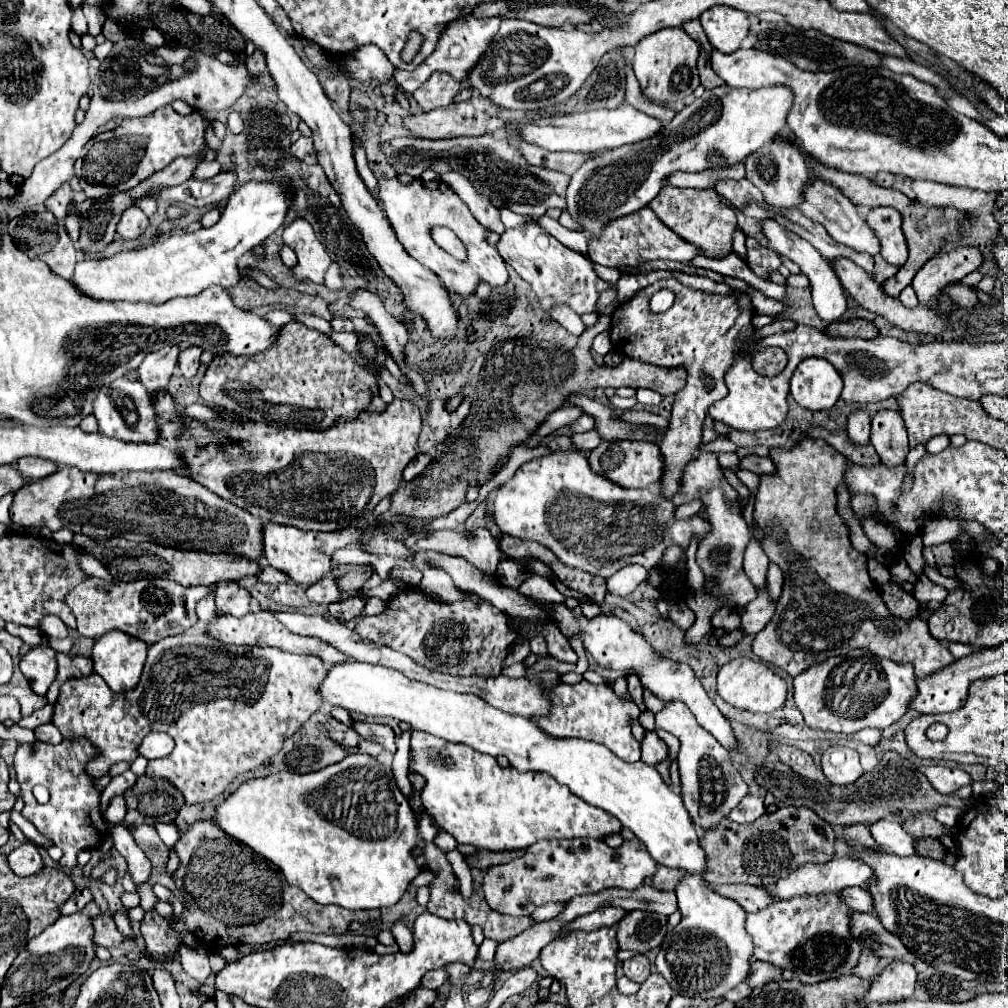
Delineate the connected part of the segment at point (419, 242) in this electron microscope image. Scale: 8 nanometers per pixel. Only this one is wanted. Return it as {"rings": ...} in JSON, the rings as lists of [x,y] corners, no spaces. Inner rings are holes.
{"rings":[[[383,176],[377,182],[375,194],[383,204],[383,210],[389,218],[399,242],[407,248],[407,252],[415,260],[419,260],[429,270],[433,270],[449,292],[469,298],[481,282],[485,282],[493,288],[507,284],[507,280],[509,280],[507,264],[501,258],[501,254],[493,246],[487,244],[489,230],[483,224],[479,224],[475,220],[475,216],[471,216],[467,204],[463,204],[463,200],[459,200],[459,196],[455,196],[455,192],[451,192],[451,188],[443,186],[443,190],[439,190],[439,186],[425,184],[421,178],[415,178],[409,184],[399,182],[399,188],[393,188],[391,180]],[[435,226],[447,226],[455,232],[455,236],[465,244],[467,260],[457,260],[435,244],[435,240],[431,236],[431,230]]]}

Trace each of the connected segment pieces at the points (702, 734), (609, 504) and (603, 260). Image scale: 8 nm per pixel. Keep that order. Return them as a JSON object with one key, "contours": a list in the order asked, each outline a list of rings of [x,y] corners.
{"contours":[[[[681,700],[665,702],[665,708],[655,714],[655,724],[673,736],[679,738],[681,748],[677,754],[679,774],[681,774],[681,790],[683,790],[683,802],[693,818],[695,824],[701,828],[715,826],[729,810],[733,810],[743,796],[749,794],[747,784],[739,776],[739,772],[731,766],[729,752],[707,732],[703,730],[695,716],[691,716],[691,710]]],[[[557,450],[525,462],[515,472],[515,476],[497,490],[495,498],[495,520],[503,532],[535,540],[553,550],[557,558],[563,560],[567,566],[585,570],[589,574],[599,574],[603,578],[609,578],[627,564],[643,564],[647,570],[655,568],[659,566],[661,554],[667,546],[677,544],[687,548],[691,536],[703,538],[709,532],[707,520],[693,516],[689,520],[677,522],[673,514],[675,504],[671,504],[671,500],[665,500],[659,492],[619,488],[617,484],[611,484],[609,480],[603,480],[603,476],[591,472],[587,458],[575,450]]],[[[641,208],[639,212],[633,212],[631,216],[621,216],[617,220],[611,220],[603,230],[599,238],[589,238],[589,258],[597,264],[603,266],[639,266],[647,260],[659,260],[659,258],[667,258],[667,260],[675,260],[675,262],[683,262],[687,264],[691,258],[695,258],[699,252],[699,248],[691,248],[691,244],[687,244],[683,238],[675,236],[675,232],[671,232],[657,216],[651,208]]]]}

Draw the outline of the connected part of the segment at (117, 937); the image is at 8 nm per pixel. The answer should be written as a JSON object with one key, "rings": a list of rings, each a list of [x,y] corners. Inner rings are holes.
{"rings":[[[99,914],[95,920],[93,920],[93,928],[95,928],[95,944],[99,946],[105,946],[105,948],[113,948],[117,946],[121,940],[123,940],[123,934],[117,930],[115,922],[105,916],[105,914]]]}

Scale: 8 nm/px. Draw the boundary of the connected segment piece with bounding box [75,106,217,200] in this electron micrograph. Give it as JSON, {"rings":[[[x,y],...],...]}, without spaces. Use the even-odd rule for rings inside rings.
{"rings":[[[163,106],[145,118],[125,118],[113,130],[105,130],[93,136],[91,142],[83,148],[83,156],[77,160],[77,178],[87,198],[99,200],[111,196],[117,190],[133,188],[143,182],[147,176],[163,170],[173,160],[185,156],[199,156],[205,162],[217,158],[205,140],[205,130],[211,126],[199,112],[187,116],[177,114],[171,106]]]}

